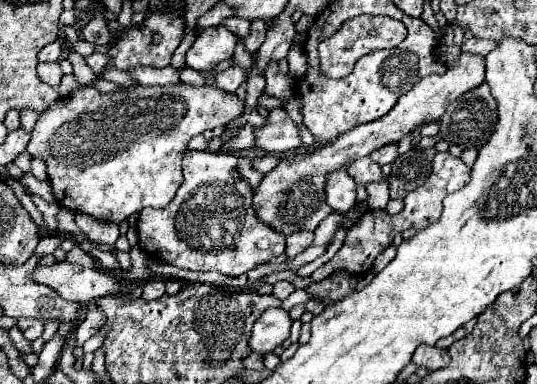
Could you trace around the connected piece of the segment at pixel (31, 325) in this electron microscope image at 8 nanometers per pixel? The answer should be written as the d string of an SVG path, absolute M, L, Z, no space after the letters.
M18 318L16 324L26 340L36 340L44 332L44 322L38 322L38 318Z

